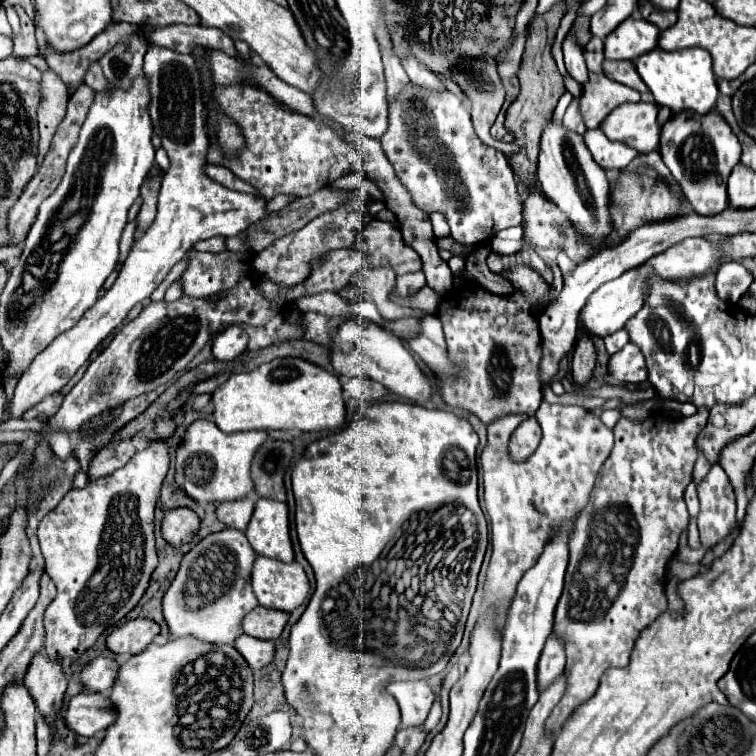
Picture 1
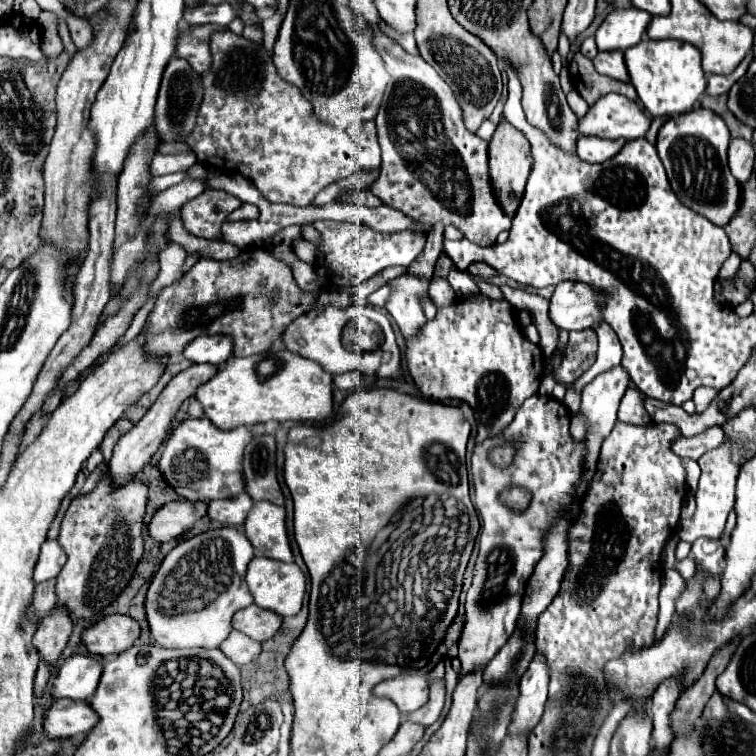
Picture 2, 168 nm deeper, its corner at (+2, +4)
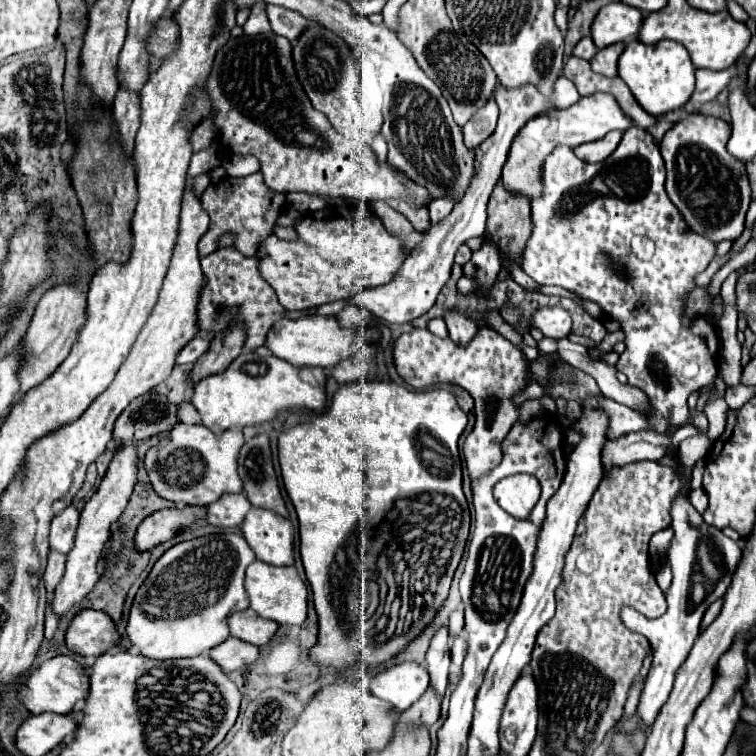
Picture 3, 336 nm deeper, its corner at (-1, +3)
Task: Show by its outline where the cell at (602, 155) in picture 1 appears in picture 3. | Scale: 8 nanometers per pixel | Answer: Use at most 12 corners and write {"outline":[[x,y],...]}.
{"outline":[[622,132],[576,146],[584,162],[602,162],[616,150]]}

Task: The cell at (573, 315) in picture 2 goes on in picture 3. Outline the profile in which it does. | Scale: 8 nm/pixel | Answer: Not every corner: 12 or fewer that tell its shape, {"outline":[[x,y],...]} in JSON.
{"outline":[[538,308],[530,328],[544,336],[566,338],[572,318],[566,310]]}

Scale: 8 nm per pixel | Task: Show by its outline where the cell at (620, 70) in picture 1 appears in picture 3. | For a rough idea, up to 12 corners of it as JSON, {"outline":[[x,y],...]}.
{"outline":[[624,42],[606,46],[590,60],[594,72],[618,76]]}

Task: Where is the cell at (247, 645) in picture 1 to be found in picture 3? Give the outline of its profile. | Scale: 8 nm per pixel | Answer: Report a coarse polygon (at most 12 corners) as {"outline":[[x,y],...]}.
{"outline":[[230,636],[210,650],[224,672],[252,664],[258,648]]}

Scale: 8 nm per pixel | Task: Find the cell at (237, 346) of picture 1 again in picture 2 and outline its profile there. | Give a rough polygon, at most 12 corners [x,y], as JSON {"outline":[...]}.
{"outline":[[229,335],[199,337],[183,355],[193,363],[223,363],[233,355]]}

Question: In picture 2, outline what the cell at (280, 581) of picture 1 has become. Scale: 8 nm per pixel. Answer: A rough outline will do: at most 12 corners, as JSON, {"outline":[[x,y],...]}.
{"outline":[[257,555],[245,581],[255,605],[299,613],[307,583],[297,563]]}

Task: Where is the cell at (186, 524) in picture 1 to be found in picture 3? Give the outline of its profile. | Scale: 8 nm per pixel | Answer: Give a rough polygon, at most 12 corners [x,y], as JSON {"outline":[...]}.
{"outline":[[184,506],[146,516],[134,534],[138,552],[170,540],[204,508]]}

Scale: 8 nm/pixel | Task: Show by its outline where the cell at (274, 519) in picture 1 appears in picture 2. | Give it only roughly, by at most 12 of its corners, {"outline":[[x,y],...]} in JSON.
{"outline":[[257,501],[245,535],[265,557],[293,561],[285,507]]}

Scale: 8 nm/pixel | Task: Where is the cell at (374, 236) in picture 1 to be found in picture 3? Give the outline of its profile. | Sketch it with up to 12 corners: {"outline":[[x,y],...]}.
{"outline":[[370,208],[272,234],[260,276],[286,310],[388,284],[404,242]]}

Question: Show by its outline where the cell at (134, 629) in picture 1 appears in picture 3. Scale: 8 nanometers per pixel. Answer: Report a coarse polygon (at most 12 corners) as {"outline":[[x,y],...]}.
{"outline":[[80,610],[64,642],[80,656],[100,656],[118,646],[110,616]]}

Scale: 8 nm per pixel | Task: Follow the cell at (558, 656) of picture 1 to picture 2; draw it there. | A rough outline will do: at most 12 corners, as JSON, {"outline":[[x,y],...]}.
{"outline":[[531,659],[509,733],[529,733],[549,691],[547,661]]}

